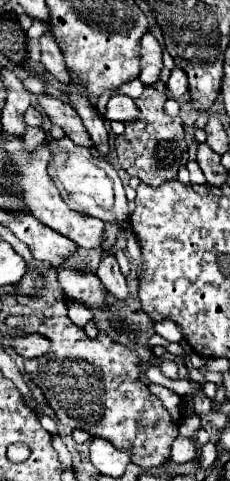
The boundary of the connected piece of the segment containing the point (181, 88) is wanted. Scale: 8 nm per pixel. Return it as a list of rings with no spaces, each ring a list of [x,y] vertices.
[[[174,67],[174,69],[172,69],[172,75],[170,75],[166,87],[168,87],[168,93],[170,93],[174,99],[182,97],[182,95],[188,91],[188,79],[184,79],[184,71],[180,71],[180,67]]]

